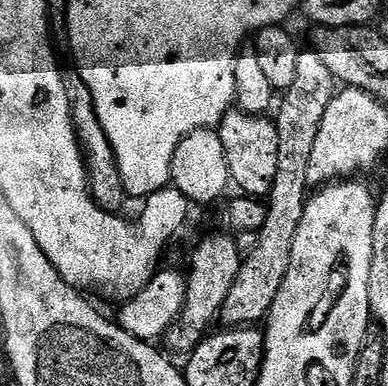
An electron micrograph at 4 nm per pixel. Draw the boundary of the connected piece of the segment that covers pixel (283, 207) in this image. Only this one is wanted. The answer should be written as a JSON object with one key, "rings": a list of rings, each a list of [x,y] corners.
{"rings":[[[311,49],[301,50],[294,85],[290,85],[290,89],[283,92],[274,111],[278,133],[278,173],[274,173],[272,194],[267,204],[268,216],[264,227],[259,231],[257,247],[241,262],[240,272],[223,303],[220,319],[222,323],[225,322],[225,326],[259,324],[258,321],[261,322],[267,316],[273,301],[278,297],[278,289],[286,277],[286,269],[290,269],[294,233],[298,233],[298,225],[302,225],[304,206],[310,198],[306,177],[310,165],[310,152],[314,149],[322,117],[326,117],[326,105],[330,105],[337,90],[336,79],[330,73],[330,69],[326,69],[322,57],[318,57],[318,53]]]}

